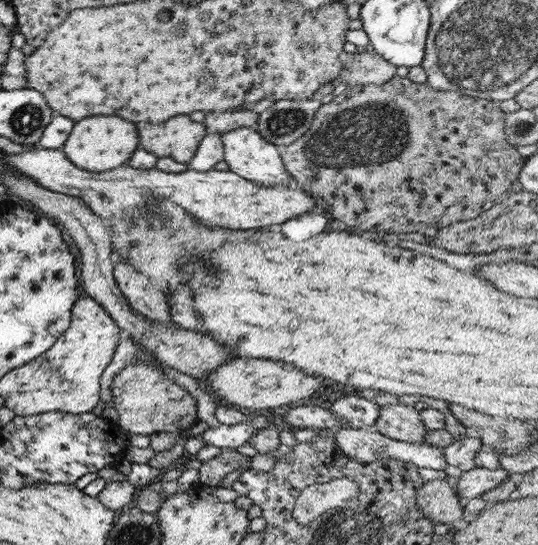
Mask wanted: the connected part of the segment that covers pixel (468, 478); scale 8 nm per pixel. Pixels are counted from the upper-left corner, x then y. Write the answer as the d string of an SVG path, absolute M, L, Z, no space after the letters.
M475 466L471 470L461 472L457 481L453 483L455 492L463 502L482 495L492 489L496 484L502 483L506 478L516 480L518 476L508 473L498 467L494 470Z

